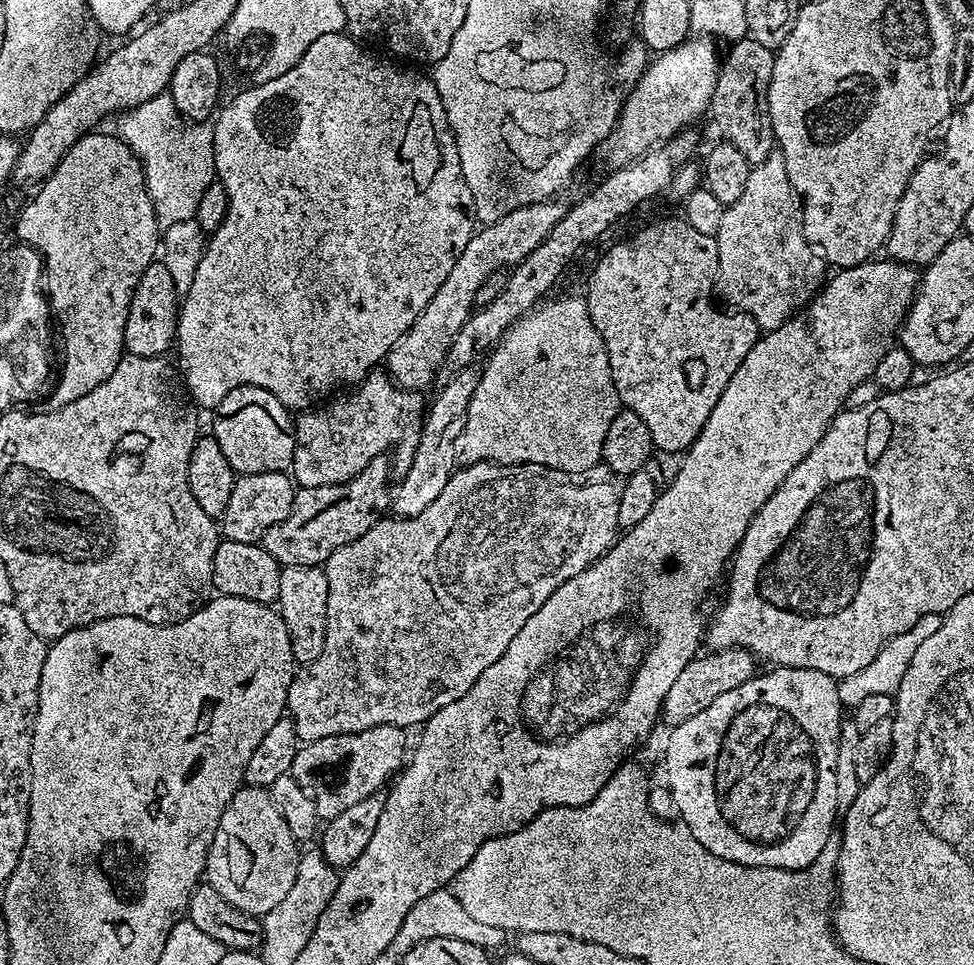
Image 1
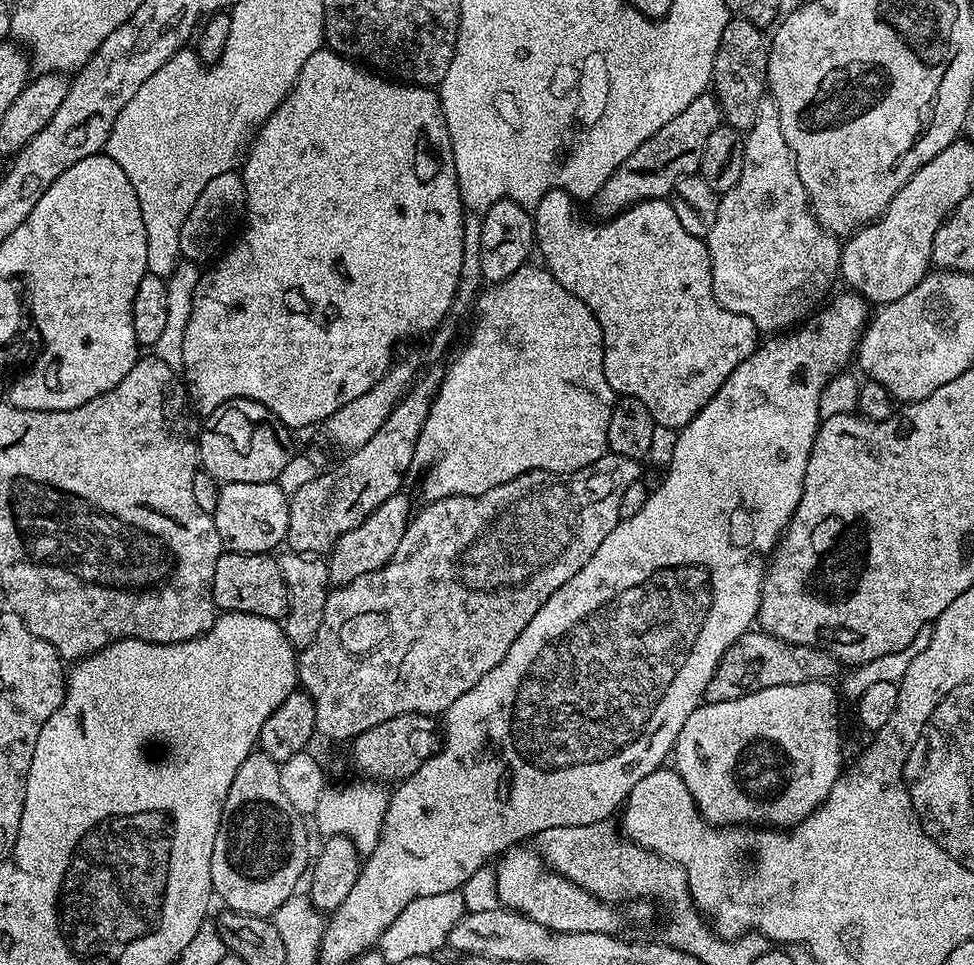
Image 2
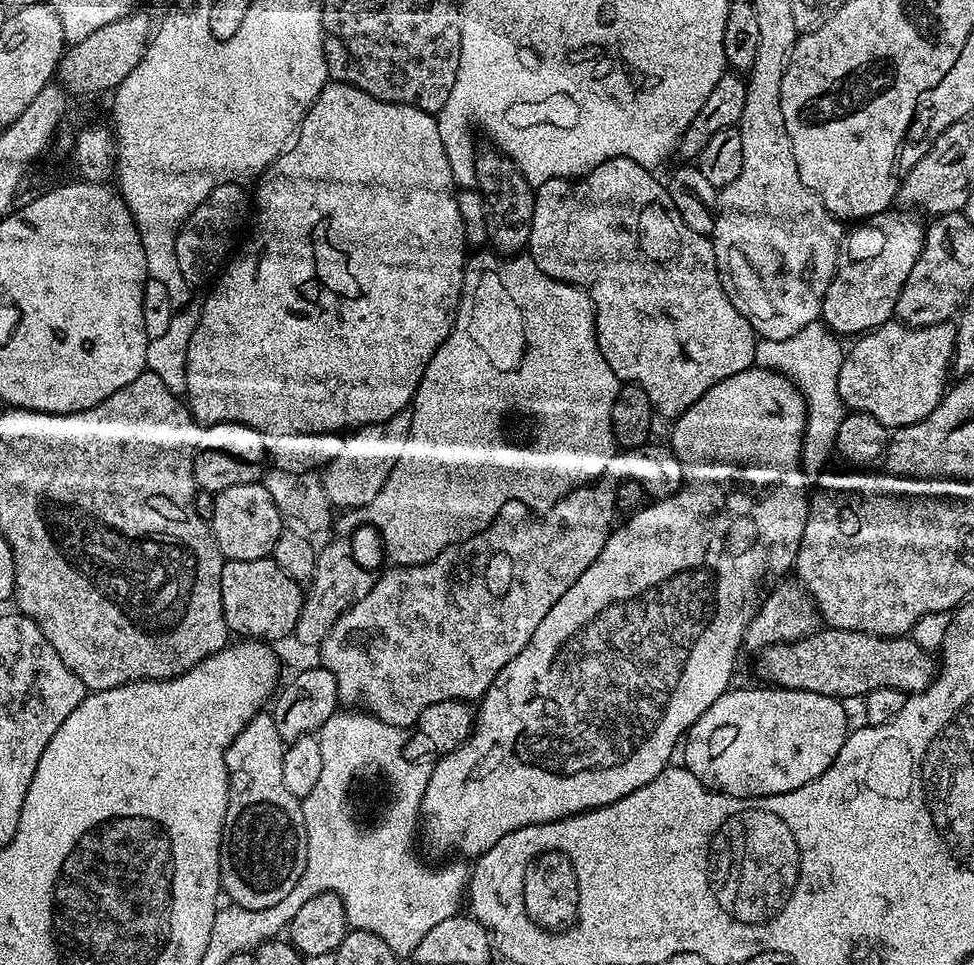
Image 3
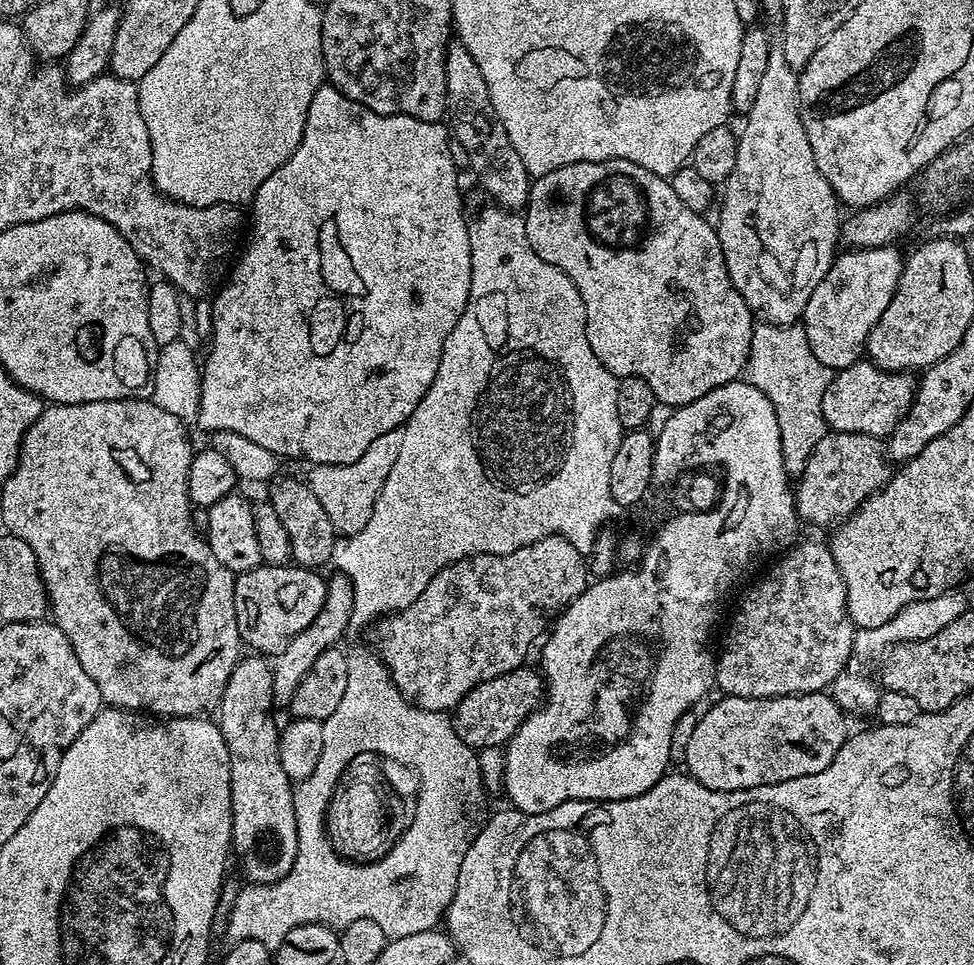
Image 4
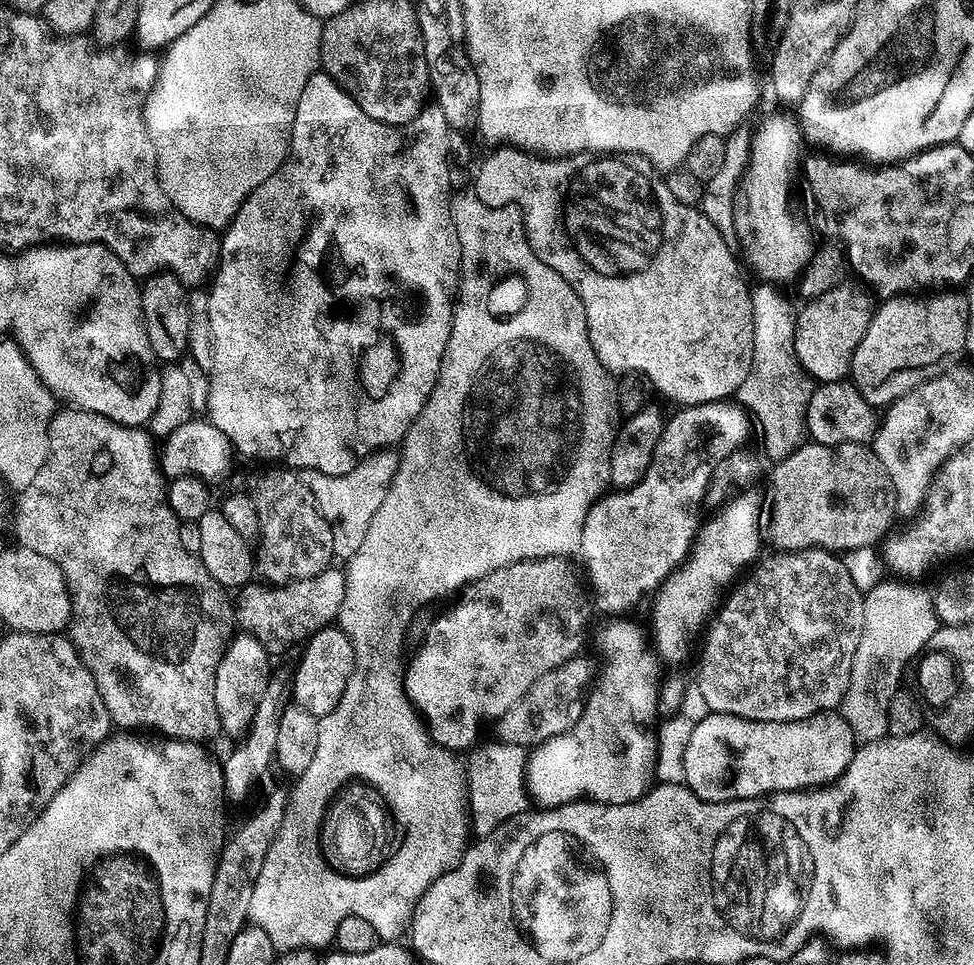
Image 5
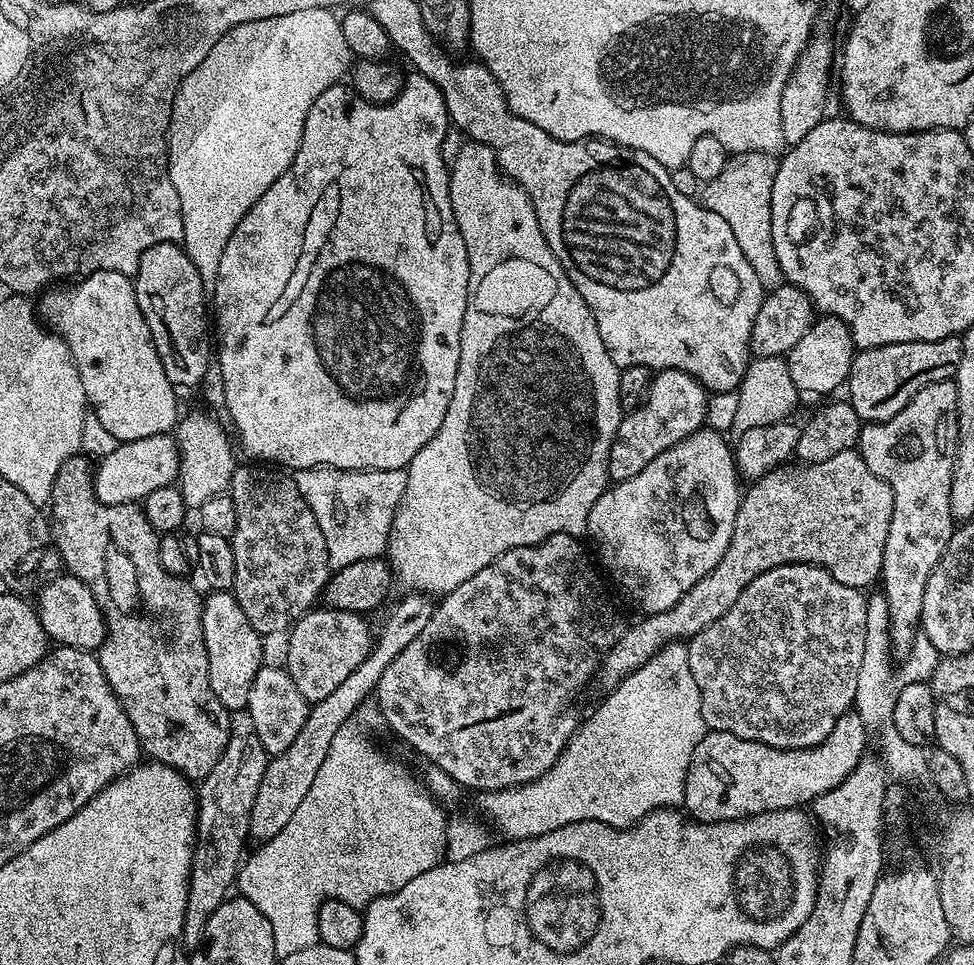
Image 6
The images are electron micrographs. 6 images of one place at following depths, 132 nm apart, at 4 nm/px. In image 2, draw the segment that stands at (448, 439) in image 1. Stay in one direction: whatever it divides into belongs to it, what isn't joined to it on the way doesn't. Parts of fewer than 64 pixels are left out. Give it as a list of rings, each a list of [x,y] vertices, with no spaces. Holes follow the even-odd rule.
[[[401,490],[386,498],[386,502],[382,502],[382,506],[378,506],[378,510],[370,513],[358,527],[338,538],[328,560],[328,579],[333,585],[354,582],[354,578],[362,578],[362,574],[370,574],[386,566],[390,558],[394,558],[394,550],[398,550],[402,534],[406,534],[408,521],[414,515],[412,500],[406,493],[407,491]]]

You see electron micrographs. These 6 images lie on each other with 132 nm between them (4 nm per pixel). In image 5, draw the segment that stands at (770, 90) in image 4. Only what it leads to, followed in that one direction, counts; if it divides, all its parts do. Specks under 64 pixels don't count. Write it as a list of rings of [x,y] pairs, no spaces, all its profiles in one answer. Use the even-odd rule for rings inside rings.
[[[768,116],[760,125],[755,125],[752,137],[752,157],[748,171],[742,181],[742,206],[736,210],[736,235],[741,240],[748,260],[761,272],[761,277],[772,282],[780,280],[795,281],[807,269],[814,249],[808,245],[808,236],[803,228],[792,218],[788,210],[788,195],[792,192],[792,175],[797,175],[802,160],[802,129],[795,119],[786,116]]]

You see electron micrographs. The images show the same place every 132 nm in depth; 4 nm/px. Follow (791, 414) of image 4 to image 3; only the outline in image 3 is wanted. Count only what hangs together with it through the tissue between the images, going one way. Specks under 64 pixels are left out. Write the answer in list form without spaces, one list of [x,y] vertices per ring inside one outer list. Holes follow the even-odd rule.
[[[805,330],[797,336],[781,340],[756,341],[756,364],[773,372],[781,372],[799,388],[804,396],[804,405],[808,407],[808,417],[804,427],[804,445],[800,451],[800,463],[805,477],[816,478],[825,471],[824,463],[828,455],[833,455],[838,426],[842,426],[846,415],[845,397],[838,394],[838,374],[842,370],[841,341],[835,335],[823,336],[817,330]]]

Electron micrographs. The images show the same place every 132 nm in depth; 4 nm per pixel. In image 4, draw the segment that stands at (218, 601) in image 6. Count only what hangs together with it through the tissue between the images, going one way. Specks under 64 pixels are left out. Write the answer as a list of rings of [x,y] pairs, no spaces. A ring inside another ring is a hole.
[[[260,654],[245,655],[234,666],[218,705],[218,729],[230,762],[232,846],[248,884],[273,884],[294,866],[298,828],[294,818],[293,781],[286,778],[278,758],[280,728],[272,717],[272,669]]]

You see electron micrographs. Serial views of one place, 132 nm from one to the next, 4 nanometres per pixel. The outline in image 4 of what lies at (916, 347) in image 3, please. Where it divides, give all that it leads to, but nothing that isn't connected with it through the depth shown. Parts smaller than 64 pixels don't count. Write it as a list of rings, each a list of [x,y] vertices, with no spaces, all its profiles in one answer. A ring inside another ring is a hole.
[[[861,358],[849,368],[835,373],[822,394],[822,418],[833,432],[870,434],[887,438],[910,410],[916,396],[917,381],[906,372],[885,372],[878,365]]]

